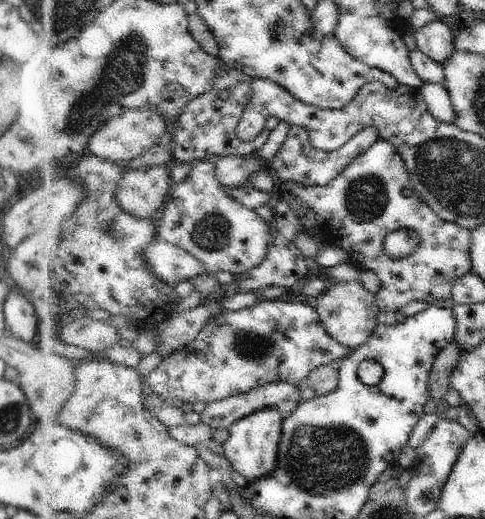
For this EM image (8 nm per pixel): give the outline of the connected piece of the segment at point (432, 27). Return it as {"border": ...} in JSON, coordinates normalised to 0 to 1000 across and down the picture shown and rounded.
{"border":[[[907,33],[854,58],[854,71],[860,92],[882,104],[893,116],[913,123],[940,94],[936,60],[918,42],[909,42]]]}

